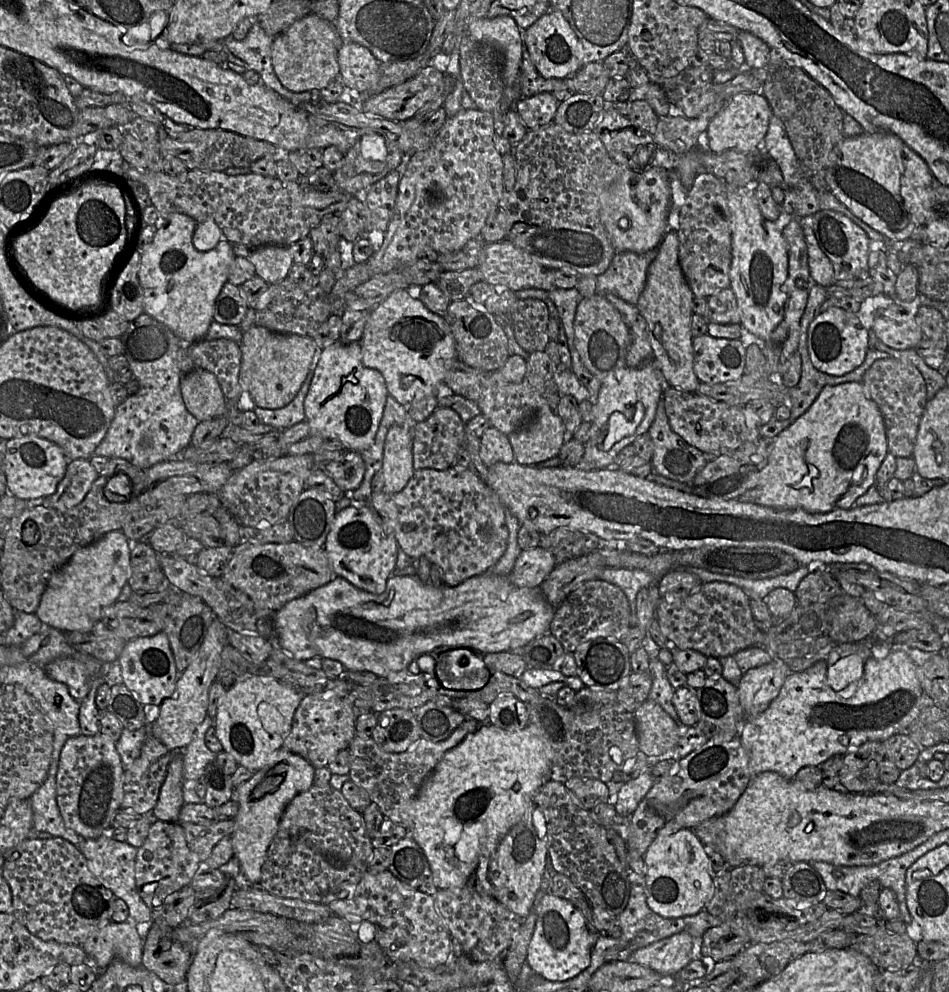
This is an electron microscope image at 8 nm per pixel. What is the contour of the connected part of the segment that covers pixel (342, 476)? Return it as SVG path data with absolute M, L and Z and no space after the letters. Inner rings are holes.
M347 451L323 466L327 475L346 493L355 491L362 483L365 463L361 452Z

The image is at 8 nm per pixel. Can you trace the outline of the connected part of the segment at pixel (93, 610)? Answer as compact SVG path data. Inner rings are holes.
M121 530L111 531L96 542L78 549L71 558L50 577L35 615L44 625L63 632L87 632L101 620L102 609L116 603L127 583L131 568L132 542Z

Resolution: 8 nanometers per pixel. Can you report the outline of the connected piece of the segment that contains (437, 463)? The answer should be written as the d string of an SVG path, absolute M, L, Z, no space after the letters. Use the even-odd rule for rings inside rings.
M437 407L424 421L412 425L414 470L445 470L453 465L456 454L464 447L465 425L459 414L449 407Z

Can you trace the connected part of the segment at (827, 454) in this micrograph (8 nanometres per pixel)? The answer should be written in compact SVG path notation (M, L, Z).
M862 382L824 386L809 409L798 417L788 428L771 440L771 452L768 457L767 465L761 471L760 479L755 487L757 489L756 503L777 509L801 508L809 513L826 513L838 508L849 509L852 507L855 500L875 483L876 472L887 453L888 442L882 414L877 404L866 394Z

